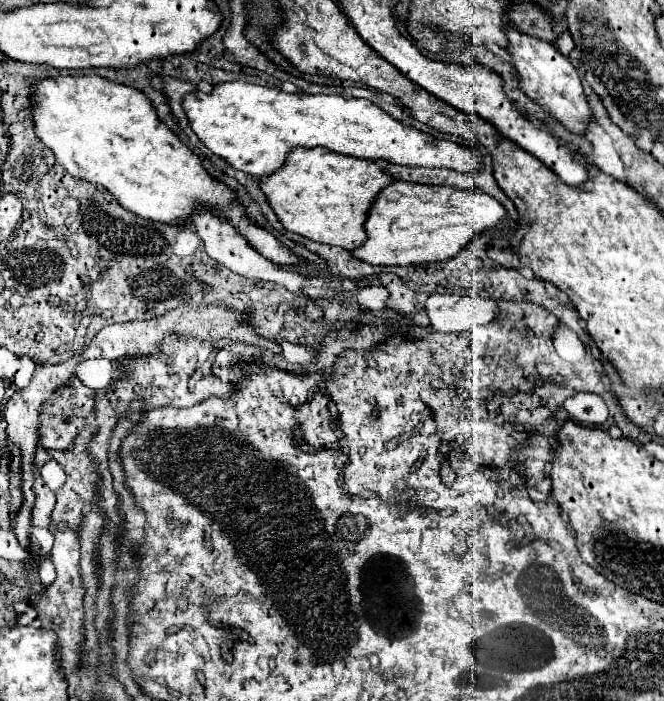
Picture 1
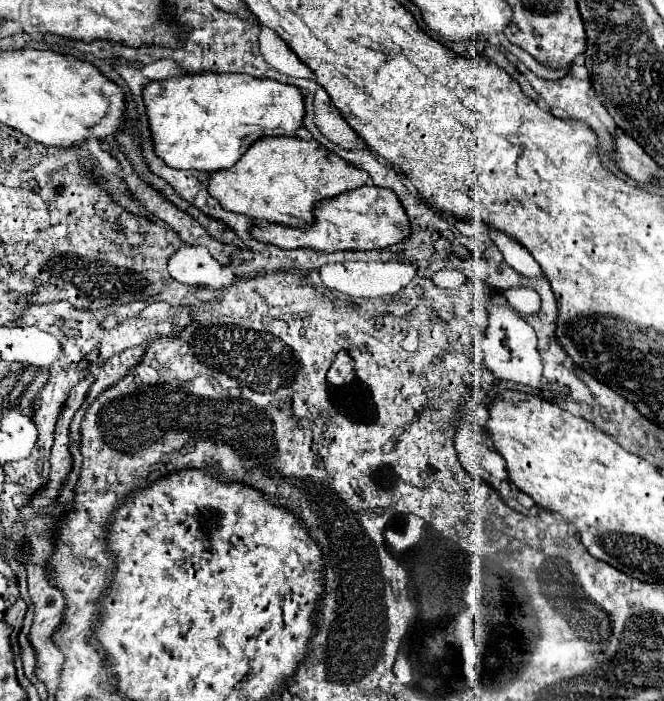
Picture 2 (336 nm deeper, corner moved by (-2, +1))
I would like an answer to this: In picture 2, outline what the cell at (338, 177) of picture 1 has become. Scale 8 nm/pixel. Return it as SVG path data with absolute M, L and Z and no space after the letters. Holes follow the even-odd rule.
M271 136L253 142L233 168L213 172L209 192L213 192L213 198L229 212L245 214L257 222L265 220L291 228L305 228L315 220L315 204L361 188L367 182L369 174L365 170L355 168L317 140Z

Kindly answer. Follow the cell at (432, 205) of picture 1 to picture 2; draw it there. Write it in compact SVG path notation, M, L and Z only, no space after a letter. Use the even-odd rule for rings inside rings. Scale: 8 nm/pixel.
M365 184L353 192L339 194L331 200L323 200L315 206L315 224L309 228L287 228L269 224L265 228L255 226L251 234L263 242L279 248L311 248L319 252L343 252L343 250L381 250L403 242L411 236L411 224L399 198L393 190Z

